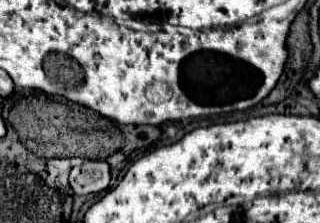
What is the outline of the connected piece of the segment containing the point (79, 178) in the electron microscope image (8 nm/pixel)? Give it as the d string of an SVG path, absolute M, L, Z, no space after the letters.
M103 160L85 162L85 164L75 166L71 170L69 180L71 180L71 188L75 190L75 194L97 194L97 192L103 192L111 182L109 164L103 162Z

